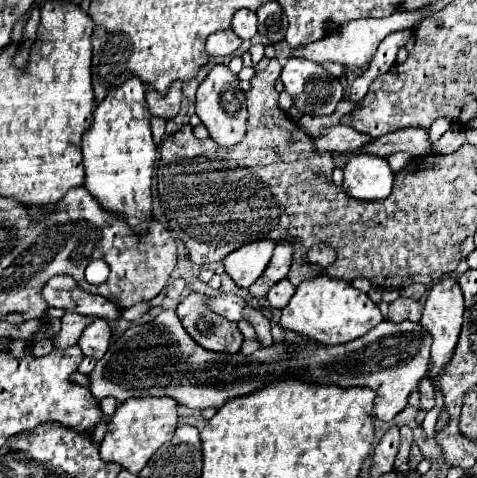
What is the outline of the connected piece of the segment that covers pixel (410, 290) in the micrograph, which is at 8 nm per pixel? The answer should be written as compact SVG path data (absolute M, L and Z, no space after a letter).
M413 283L413 285L405 287L405 289L401 289L399 293L401 293L403 297L411 297L411 299L419 301L419 299L425 295L425 291L427 291L427 287L425 287L425 285L421 285L421 283Z

